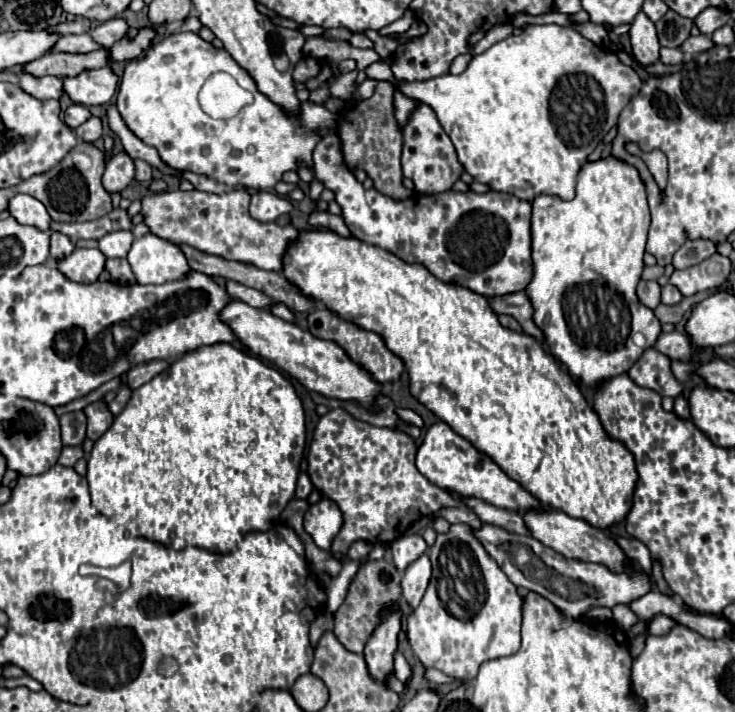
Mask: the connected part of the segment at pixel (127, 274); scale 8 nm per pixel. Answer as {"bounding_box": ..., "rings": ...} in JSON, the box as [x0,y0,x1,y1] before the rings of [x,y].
{"bounding_box":[105,258,135,284],"rings":[[[113,258],[107,259],[105,262],[105,268],[109,270],[111,278],[119,284],[135,284],[135,276],[131,272],[131,266],[125,258]]]}

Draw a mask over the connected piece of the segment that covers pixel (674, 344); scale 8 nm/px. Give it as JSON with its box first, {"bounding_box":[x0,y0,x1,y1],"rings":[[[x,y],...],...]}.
{"bounding_box":[655,332,693,362],"rings":[[[669,332],[669,334],[661,334],[655,348],[669,356],[671,360],[681,360],[681,362],[691,362],[693,358],[693,346],[689,342],[689,338],[685,334],[679,332]]]}

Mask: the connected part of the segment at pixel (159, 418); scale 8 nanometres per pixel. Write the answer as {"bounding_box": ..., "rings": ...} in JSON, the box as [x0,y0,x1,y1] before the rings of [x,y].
{"bounding_box":[87,342,306,554],"rings":[[[217,342],[211,346],[201,346],[191,352],[185,352],[175,362],[169,362],[169,366],[157,374],[153,380],[143,384],[141,388],[133,390],[127,406],[119,416],[115,416],[109,430],[95,442],[91,454],[89,454],[89,468],[87,468],[87,482],[91,492],[91,502],[97,508],[99,514],[107,516],[115,522],[135,522],[139,528],[139,534],[143,538],[151,538],[155,542],[161,542],[165,546],[177,548],[177,538],[181,538],[187,546],[201,546],[205,550],[223,554],[231,552],[249,532],[267,531],[273,522],[279,518],[281,510],[287,506],[287,502],[295,494],[295,484],[299,476],[299,464],[306,451],[306,424],[301,400],[291,386],[291,382],[275,368],[267,366],[261,358],[239,350],[227,342]]]}

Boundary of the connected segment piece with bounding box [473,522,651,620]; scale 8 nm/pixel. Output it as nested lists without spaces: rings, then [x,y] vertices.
[[[483,522],[479,528],[473,528],[473,536],[483,544],[485,552],[499,564],[499,568],[515,586],[533,590],[551,600],[565,618],[583,618],[583,614],[593,606],[613,608],[615,604],[629,604],[631,600],[651,590],[649,574],[645,574],[643,570],[633,574],[613,574],[601,564],[567,560],[559,552],[543,546],[539,540],[513,534],[501,526]]]

